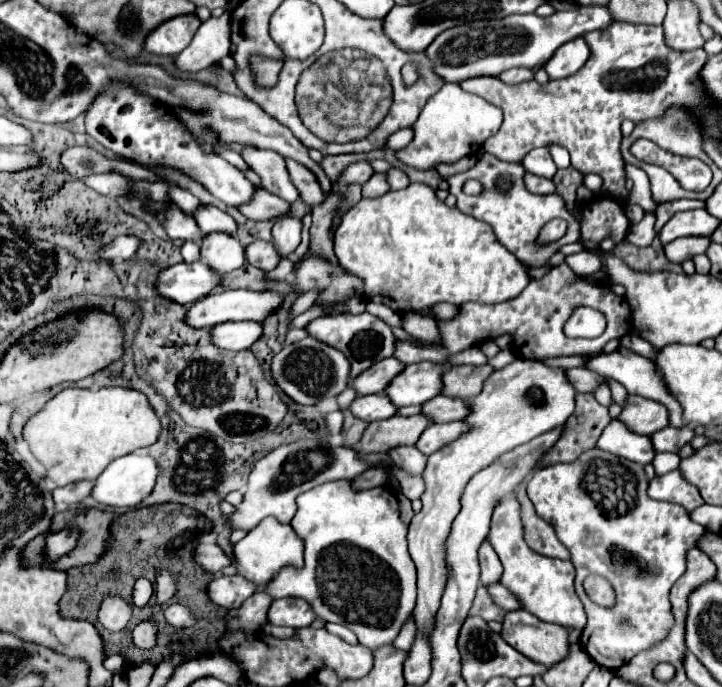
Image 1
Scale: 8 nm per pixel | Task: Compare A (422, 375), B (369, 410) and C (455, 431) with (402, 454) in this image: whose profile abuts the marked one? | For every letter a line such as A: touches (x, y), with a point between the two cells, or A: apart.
A: apart
B: apart
C: touches (420, 450)

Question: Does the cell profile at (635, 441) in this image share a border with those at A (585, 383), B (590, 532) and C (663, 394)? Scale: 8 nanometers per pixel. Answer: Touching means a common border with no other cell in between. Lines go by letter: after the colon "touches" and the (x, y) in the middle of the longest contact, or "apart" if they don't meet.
A: apart
B: touches (620, 455)
C: apart

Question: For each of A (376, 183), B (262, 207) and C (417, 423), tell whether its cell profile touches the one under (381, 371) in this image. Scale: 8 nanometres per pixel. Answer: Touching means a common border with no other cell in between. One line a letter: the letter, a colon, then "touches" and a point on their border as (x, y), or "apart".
A: apart
B: apart
C: apart

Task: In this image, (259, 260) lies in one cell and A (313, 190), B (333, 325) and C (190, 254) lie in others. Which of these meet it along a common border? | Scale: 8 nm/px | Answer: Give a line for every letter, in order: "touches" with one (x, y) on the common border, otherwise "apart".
A: apart
B: apart
C: apart

